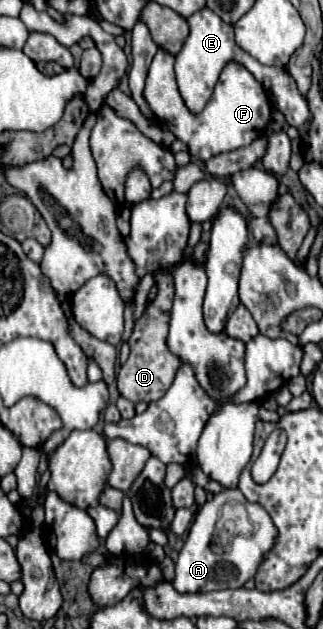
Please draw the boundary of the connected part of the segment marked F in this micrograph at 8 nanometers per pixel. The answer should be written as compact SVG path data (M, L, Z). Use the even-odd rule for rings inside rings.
M159 49L151 61L151 67L145 79L143 97L151 107L151 111L155 113L155 117L161 121L161 125L167 127L177 139L181 139L189 147L191 157L199 161L207 161L213 155L251 145L253 139L265 133L265 127L271 119L271 103L269 103L267 91L251 75L251 71L247 71L243 65L235 61L229 61L225 65L209 103L199 115L195 115L183 105L183 99L179 95L175 73L173 73L173 55Z

